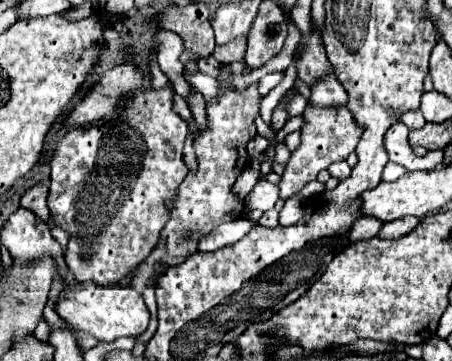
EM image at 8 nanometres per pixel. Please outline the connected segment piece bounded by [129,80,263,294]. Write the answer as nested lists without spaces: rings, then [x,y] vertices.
[[[219,80],[219,96],[207,102],[207,126],[199,130],[193,142],[197,170],[189,170],[189,174],[177,188],[177,196],[173,200],[167,200],[169,222],[161,230],[155,250],[133,272],[129,286],[139,294],[145,292],[149,280],[157,282],[157,278],[167,272],[169,266],[161,262],[163,256],[191,256],[197,252],[199,240],[207,236],[213,228],[223,222],[241,218],[245,202],[233,192],[233,184],[249,164],[247,144],[257,136],[255,116],[259,116],[259,106],[263,100],[257,86],[259,84],[251,84],[249,88],[239,92],[231,88],[229,80]]]

